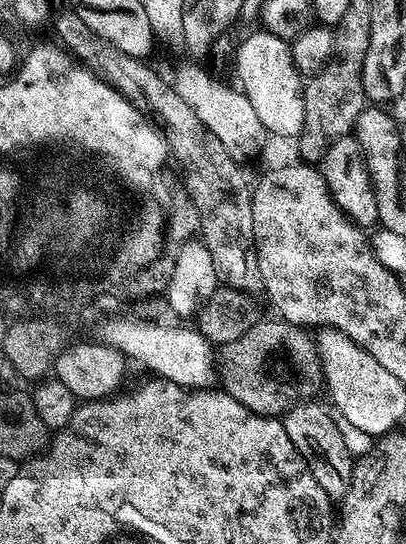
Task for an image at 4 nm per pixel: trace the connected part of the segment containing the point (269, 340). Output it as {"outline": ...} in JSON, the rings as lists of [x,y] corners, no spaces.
{"outline":[[[264,318],[257,319],[254,326],[250,326],[250,330],[246,330],[246,334],[242,334],[242,338],[234,338],[234,342],[223,345],[218,352],[218,380],[222,383],[223,391],[227,392],[229,396],[233,396],[238,402],[242,402],[242,406],[249,408],[254,414],[259,416],[274,416],[277,418],[283,417],[284,413],[292,409],[295,404],[303,404],[316,398],[316,395],[321,395],[322,385],[324,382],[324,368],[320,365],[320,349],[317,341],[312,340],[307,336],[309,333],[305,331],[301,325],[291,324],[288,320],[281,320],[279,318],[273,318],[273,320],[264,320]]]}

